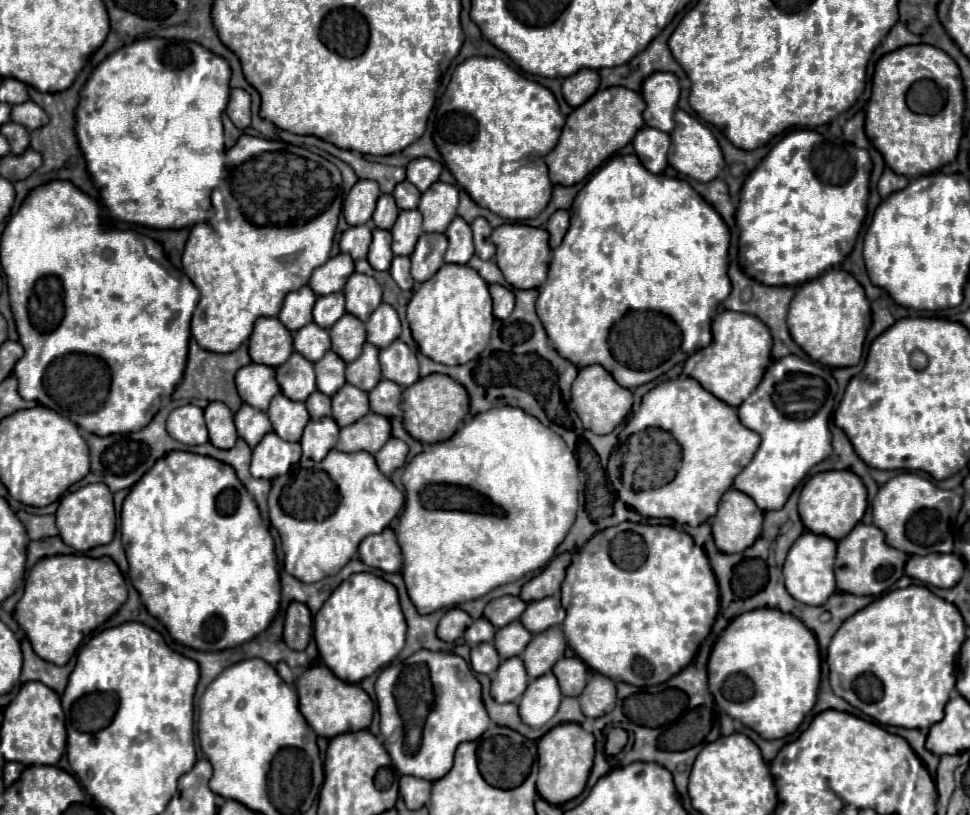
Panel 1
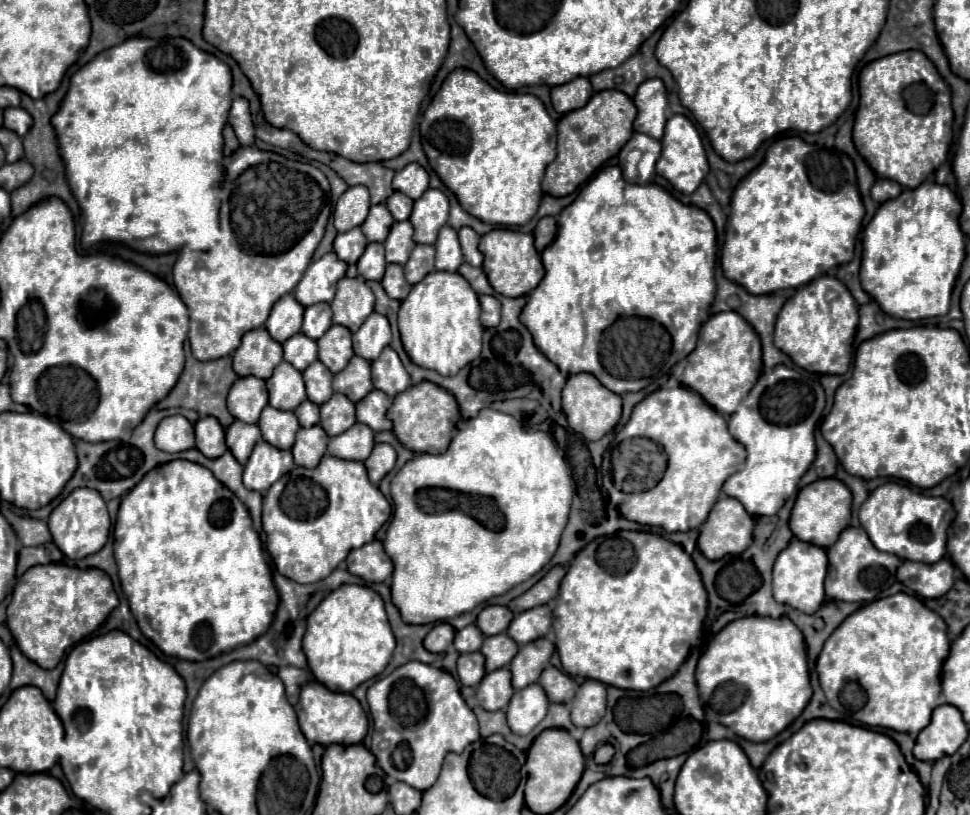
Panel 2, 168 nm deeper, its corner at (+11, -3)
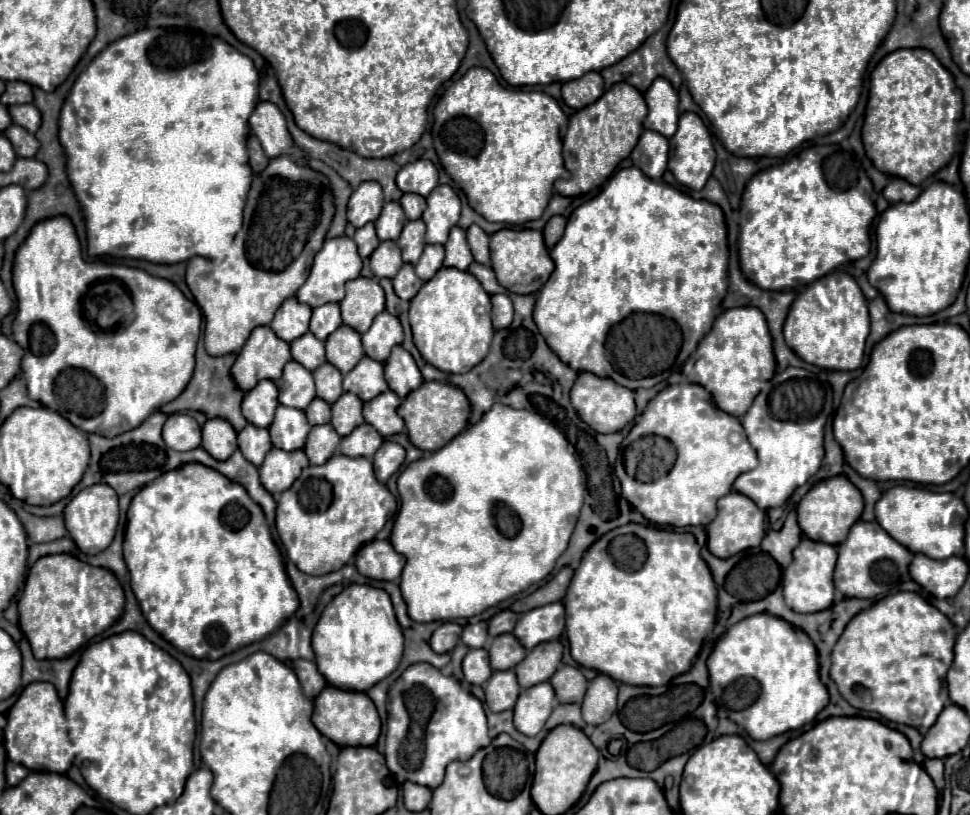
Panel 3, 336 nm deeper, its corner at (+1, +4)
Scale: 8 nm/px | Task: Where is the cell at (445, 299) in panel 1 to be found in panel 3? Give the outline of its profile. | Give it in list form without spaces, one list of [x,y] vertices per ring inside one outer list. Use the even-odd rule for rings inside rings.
[[[445,266],[427,280],[411,300],[409,324],[413,328],[413,342],[421,356],[449,374],[463,374],[477,366],[489,352],[495,332],[491,324],[491,298],[479,280],[467,270]]]

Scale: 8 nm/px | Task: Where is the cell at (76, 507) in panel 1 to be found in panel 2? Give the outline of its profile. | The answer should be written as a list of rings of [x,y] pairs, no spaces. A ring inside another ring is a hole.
[[[75,489],[67,499],[63,499],[53,513],[49,515],[49,531],[53,535],[55,545],[69,557],[69,559],[83,559],[87,555],[97,553],[109,537],[109,529],[111,529],[111,519],[107,513],[107,505],[103,501],[103,497],[99,497],[99,493],[95,493],[95,489]]]

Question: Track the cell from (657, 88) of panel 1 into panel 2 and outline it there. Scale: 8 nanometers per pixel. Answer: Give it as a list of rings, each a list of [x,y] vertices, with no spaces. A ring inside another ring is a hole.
[[[647,79],[637,89],[635,97],[637,117],[635,117],[635,131],[647,133],[655,139],[663,137],[663,129],[667,123],[667,91],[661,79]]]

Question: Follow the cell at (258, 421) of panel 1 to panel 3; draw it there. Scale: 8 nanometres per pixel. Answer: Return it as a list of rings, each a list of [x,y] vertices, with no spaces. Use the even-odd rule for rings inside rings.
[[[247,424],[245,430],[241,430],[237,434],[237,442],[239,442],[239,450],[245,454],[245,458],[249,458],[249,462],[253,462],[255,466],[261,466],[265,454],[271,450],[271,440],[269,440],[269,430],[267,428],[259,428],[253,424]]]

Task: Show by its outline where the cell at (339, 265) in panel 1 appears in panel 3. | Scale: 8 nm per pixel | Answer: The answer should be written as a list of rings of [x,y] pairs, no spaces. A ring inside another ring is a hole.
[[[339,236],[333,240],[325,240],[323,248],[315,254],[315,262],[311,266],[311,274],[305,284],[297,290],[297,300],[309,304],[311,308],[323,306],[327,302],[341,302],[345,296],[345,282],[357,278],[361,272],[361,258],[357,254],[357,246],[351,238]]]

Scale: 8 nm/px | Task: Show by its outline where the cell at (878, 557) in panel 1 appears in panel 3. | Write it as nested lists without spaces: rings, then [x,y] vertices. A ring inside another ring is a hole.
[[[865,520],[855,522],[845,542],[837,546],[837,552],[839,560],[835,566],[833,582],[835,588],[839,588],[839,592],[847,598],[885,596],[891,590],[895,590],[895,586],[909,580],[907,566],[913,560],[913,554],[905,546],[889,538],[889,534],[885,534],[885,530],[881,530],[877,522],[865,522]]]

